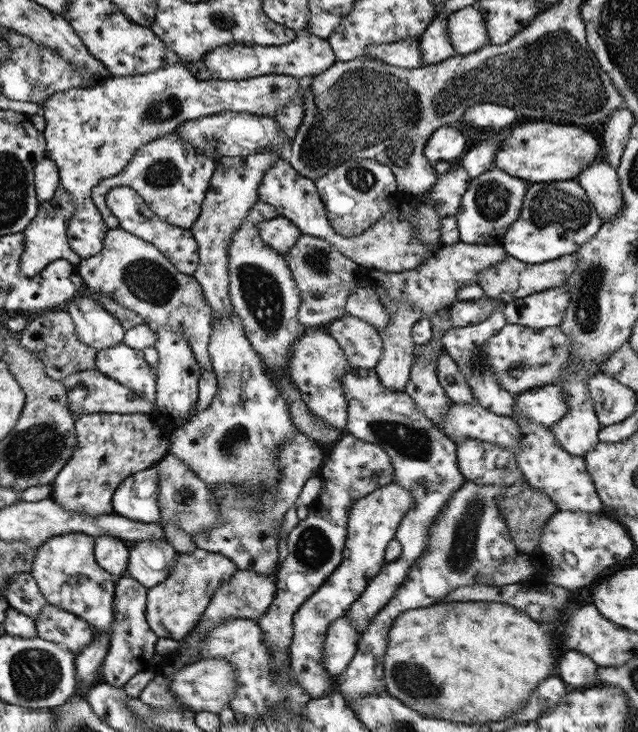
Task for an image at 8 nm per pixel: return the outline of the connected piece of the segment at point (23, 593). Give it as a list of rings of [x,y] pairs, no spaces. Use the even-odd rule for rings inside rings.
[[[20,572],[8,581],[4,596],[8,598],[11,608],[36,618],[41,615],[46,605],[44,594],[30,572]]]

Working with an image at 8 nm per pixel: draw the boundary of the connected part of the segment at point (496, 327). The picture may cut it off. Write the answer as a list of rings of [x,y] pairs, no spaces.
[[[494,309],[493,313],[487,319],[484,319],[478,324],[448,329],[442,335],[441,343],[447,351],[447,354],[450,355],[459,366],[460,372],[462,372],[463,377],[477,398],[477,403],[491,410],[494,414],[510,417],[513,414],[515,395],[506,389],[502,389],[502,387],[498,385],[493,370],[484,367],[483,364],[481,364],[481,358],[479,358],[479,352],[483,344],[489,341],[489,338],[494,336],[503,326],[506,326],[506,323],[503,311]]]

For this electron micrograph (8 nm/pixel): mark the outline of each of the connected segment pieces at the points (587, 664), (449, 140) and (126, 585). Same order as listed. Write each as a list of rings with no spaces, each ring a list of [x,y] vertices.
[[[570,650],[558,662],[558,674],[566,684],[570,684],[574,689],[588,688],[596,682],[598,667],[588,656]]]
[[[459,125],[438,128],[426,143],[423,155],[434,166],[462,156],[468,149],[467,138]]]
[[[122,576],[120,580],[116,580],[116,603],[114,604],[116,619],[109,632],[112,646],[105,663],[101,664],[100,672],[100,680],[104,683],[114,685],[116,688],[124,687],[135,674],[149,667],[150,660],[156,652],[159,636],[146,621],[147,600],[148,590],[133,577]]]

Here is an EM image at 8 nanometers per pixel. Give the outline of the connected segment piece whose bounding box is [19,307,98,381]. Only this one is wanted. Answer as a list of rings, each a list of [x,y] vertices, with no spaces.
[[[63,307],[45,311],[34,320],[30,320],[19,336],[26,349],[40,355],[41,361],[45,364],[45,372],[56,381],[64,381],[67,376],[83,370],[96,369],[98,350],[80,342],[72,317]]]

